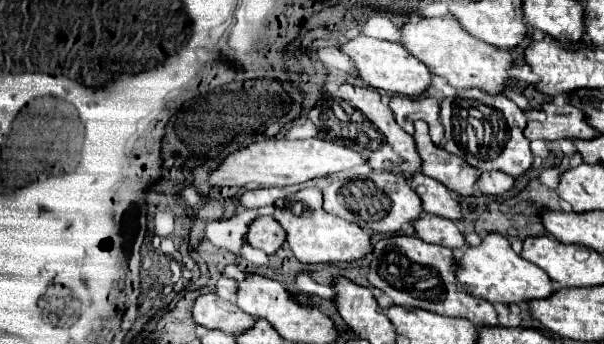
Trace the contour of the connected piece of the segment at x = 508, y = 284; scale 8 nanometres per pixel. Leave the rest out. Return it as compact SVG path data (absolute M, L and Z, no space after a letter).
M489 232L481 238L477 246L465 246L463 256L457 258L455 278L461 288L473 296L481 296L493 304L511 304L511 302L527 302L537 298L547 298L553 292L551 280L539 266L521 258L507 238L497 232Z

